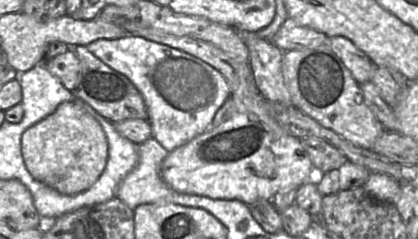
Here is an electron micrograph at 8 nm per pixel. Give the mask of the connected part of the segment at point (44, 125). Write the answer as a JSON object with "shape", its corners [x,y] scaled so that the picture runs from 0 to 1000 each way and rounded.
{"shape":[[[160,423],[55,552],[50,632],[62,703],[84,749],[144,812],[175,816],[213,791],[244,728],[258,665],[258,594],[234,506]]]}

